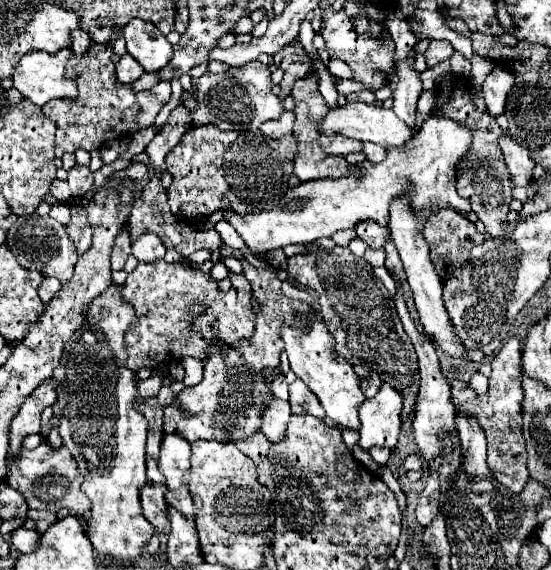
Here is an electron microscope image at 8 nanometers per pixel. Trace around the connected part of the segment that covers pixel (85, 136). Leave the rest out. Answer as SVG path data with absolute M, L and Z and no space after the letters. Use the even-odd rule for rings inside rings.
M94 43L84 55L72 55L68 61L68 71L76 75L78 101L72 103L68 99L56 99L42 107L42 113L48 119L52 119L58 127L56 157L62 157L64 153L74 153L76 149L94 151L104 141L126 137L136 129L134 115L138 111L138 103L130 85L114 89L116 75L114 75L114 63L111 61L112 55L112 45L98 45L98 43Z

